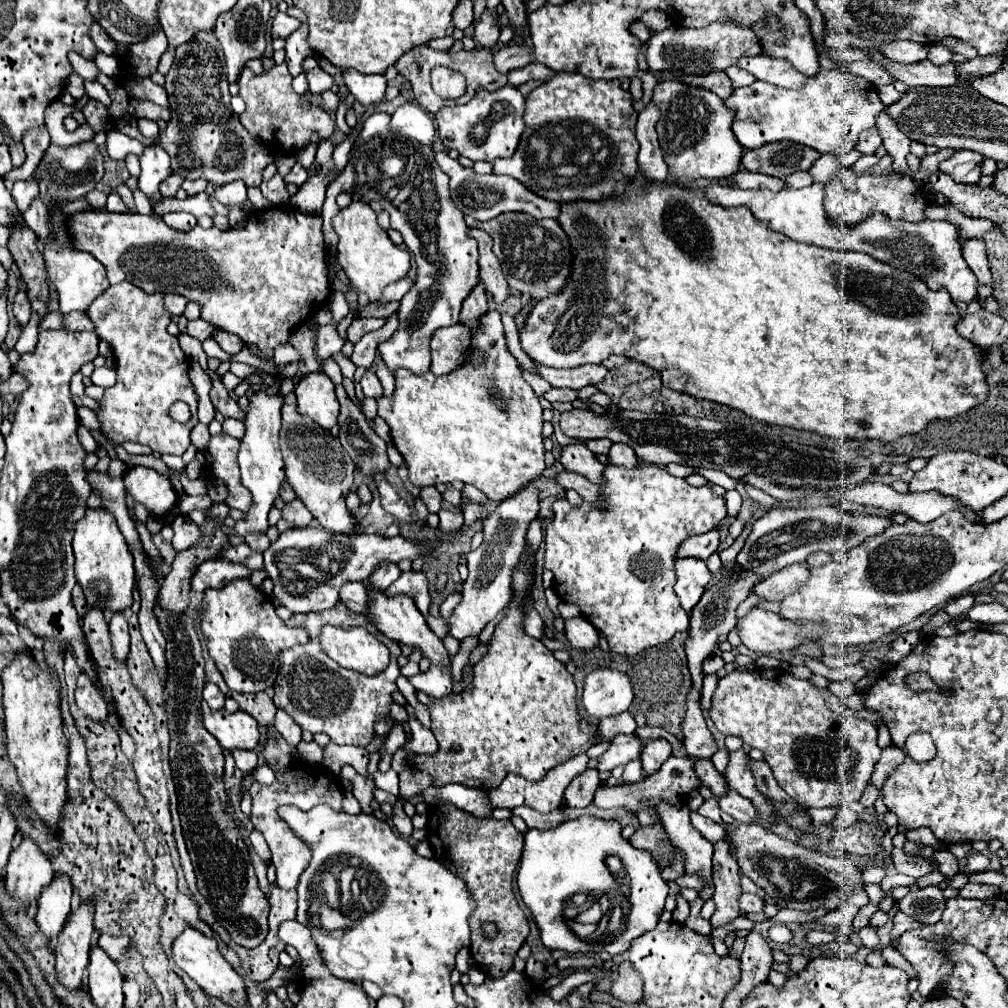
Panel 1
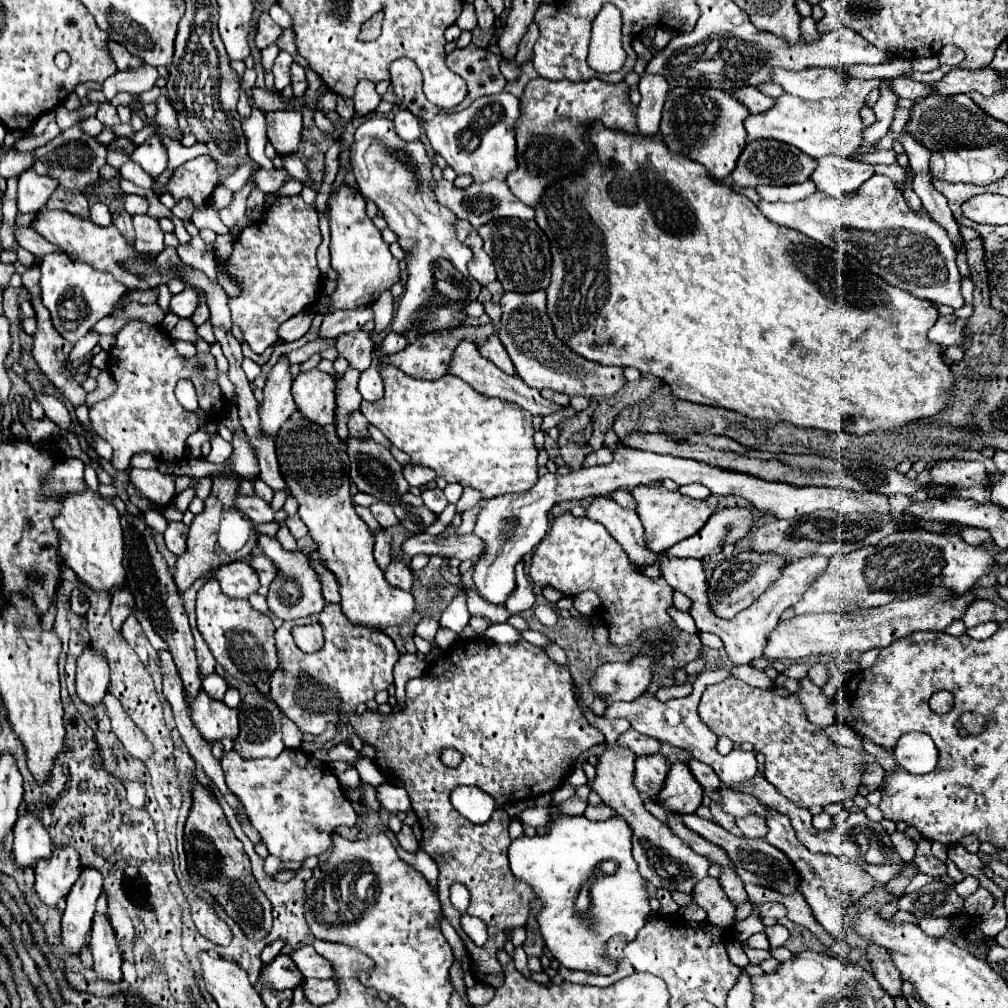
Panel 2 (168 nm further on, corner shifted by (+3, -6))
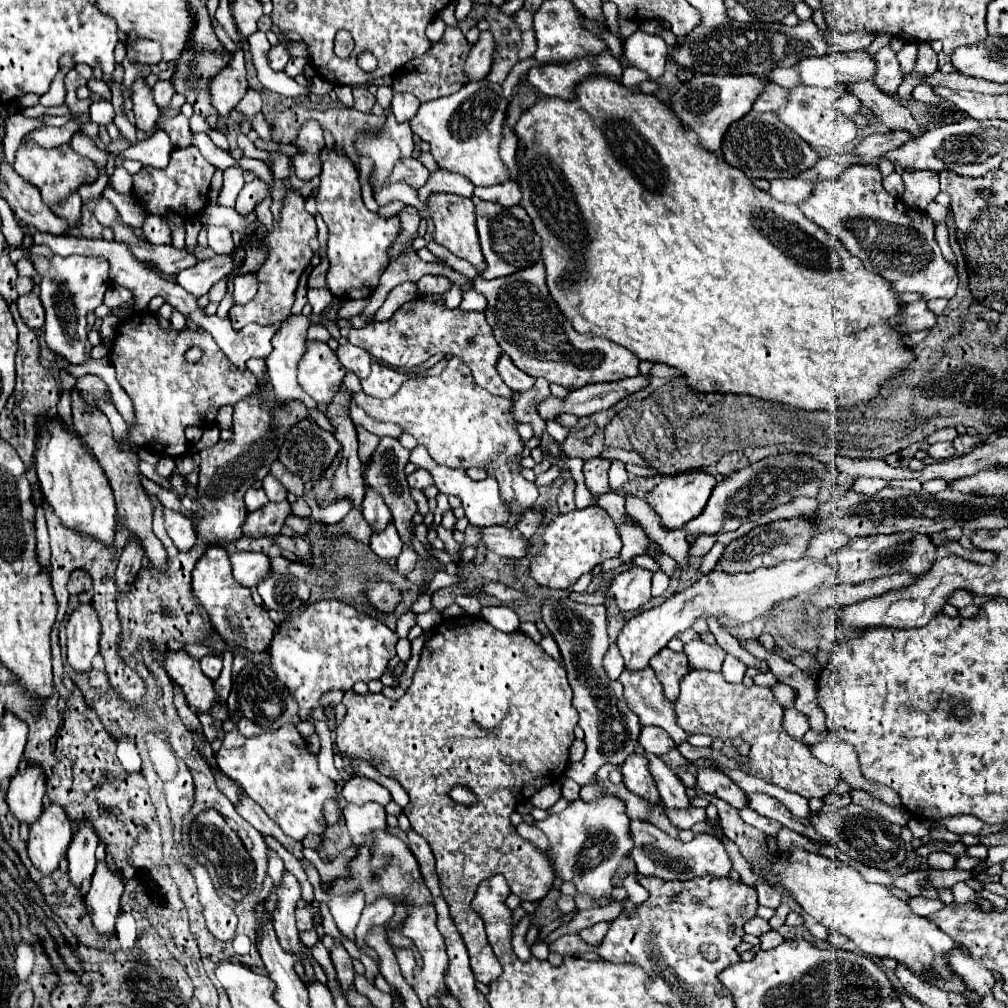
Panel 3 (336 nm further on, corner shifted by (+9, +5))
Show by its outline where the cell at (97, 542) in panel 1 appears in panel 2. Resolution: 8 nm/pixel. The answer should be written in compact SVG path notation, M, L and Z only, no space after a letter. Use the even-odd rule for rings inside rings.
M89 487L83 493L69 493L63 499L63 509L53 523L61 533L59 553L63 563L75 571L81 583L85 583L95 593L111 593L113 589L125 587L123 529L119 523L119 513L111 503L107 503Z

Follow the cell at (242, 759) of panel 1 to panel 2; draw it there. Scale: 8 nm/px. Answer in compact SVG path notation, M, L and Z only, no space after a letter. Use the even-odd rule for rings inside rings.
M247 695L239 717L241 733L233 749L241 753L241 757L249 761L257 757L275 759L281 755L285 749L281 741L281 711L271 699L263 695Z

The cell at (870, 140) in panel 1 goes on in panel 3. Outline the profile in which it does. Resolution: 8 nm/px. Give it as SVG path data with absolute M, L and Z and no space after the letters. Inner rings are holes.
M885 46L885 48L877 50L875 62L877 62L875 84L887 94L895 94L899 84L903 82L903 78L901 78L901 68L899 68L899 62L897 62L891 46Z

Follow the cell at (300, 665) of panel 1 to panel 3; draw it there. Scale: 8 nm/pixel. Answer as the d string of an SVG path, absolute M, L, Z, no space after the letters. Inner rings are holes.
M321 600L277 628L269 646L271 668L299 704L299 716L307 720L327 690L351 690L357 680L379 680L395 656L397 640L399 636L383 622L357 612L353 606Z

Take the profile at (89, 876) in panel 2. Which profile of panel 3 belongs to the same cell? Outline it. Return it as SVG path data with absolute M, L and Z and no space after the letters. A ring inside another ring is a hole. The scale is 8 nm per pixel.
M83 818L83 824L75 826L73 832L73 840L67 852L67 860L69 860L69 876L71 882L81 888L87 890L89 880L95 872L95 848L99 844L99 838L95 834L95 828L91 826L89 818Z

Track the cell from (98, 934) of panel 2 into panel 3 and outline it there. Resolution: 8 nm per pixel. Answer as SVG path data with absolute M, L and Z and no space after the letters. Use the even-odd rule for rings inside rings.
M97 860L97 868L95 868L95 874L93 874L93 882L91 882L91 888L89 892L85 894L85 904L89 906L89 912L91 912L91 920L95 924L95 928L101 932L101 934L111 934L113 928L115 928L115 918L119 914L119 898L123 894L123 880L119 878L119 870L113 870L109 868L109 864L105 860Z

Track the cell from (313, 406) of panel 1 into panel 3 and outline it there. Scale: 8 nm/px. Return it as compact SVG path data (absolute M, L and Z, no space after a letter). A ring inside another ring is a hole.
M307 342L307 352L299 362L299 386L325 410L339 392L345 368L339 366L337 354L325 342Z

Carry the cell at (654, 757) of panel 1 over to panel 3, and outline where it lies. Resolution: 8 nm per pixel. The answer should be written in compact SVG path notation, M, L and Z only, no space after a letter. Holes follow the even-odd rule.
M631 754L627 762L623 762L621 770L623 770L623 784L631 794L647 800L649 806L657 806L661 802L643 754Z

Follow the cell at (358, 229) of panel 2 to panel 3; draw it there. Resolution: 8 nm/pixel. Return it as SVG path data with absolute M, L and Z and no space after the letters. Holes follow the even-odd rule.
M323 148L321 160L323 160L323 172L319 176L321 184L315 194L315 202L317 202L317 212L321 214L323 222L329 228L327 284L331 294L337 298L365 300L373 294L381 274L387 268L387 250L391 248L391 242L395 242L395 238L399 236L401 220L399 216L381 218L379 214L369 212L365 208L361 200L359 172L345 154L333 148Z

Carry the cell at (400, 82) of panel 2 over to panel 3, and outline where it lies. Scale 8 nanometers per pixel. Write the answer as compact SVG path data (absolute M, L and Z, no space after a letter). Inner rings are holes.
M447 26L445 34L439 42L433 42L431 50L423 58L415 58L403 66L403 70L397 74L393 82L395 92L411 92L415 94L421 102L429 102L441 96L449 96L463 88L467 84L467 78L463 76L463 62L471 50L471 44L465 40L465 34L455 28Z

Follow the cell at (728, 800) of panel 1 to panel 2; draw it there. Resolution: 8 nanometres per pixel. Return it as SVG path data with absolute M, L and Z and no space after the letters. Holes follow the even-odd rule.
M749 815L749 817L739 817L737 827L743 831L745 837L763 837L767 831L767 825L761 817Z

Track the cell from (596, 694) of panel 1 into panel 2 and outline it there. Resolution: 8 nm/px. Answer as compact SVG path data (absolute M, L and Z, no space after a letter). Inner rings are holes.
M645 647L639 657L629 663L605 663L589 677L593 697L601 697L607 707L619 701L635 701L647 691L651 681L651 649Z

